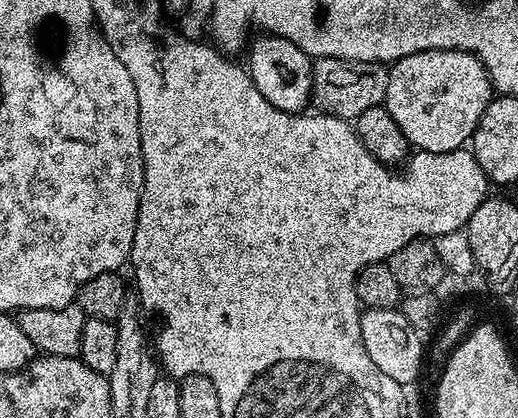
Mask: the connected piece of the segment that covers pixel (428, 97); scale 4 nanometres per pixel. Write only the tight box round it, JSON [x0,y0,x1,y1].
[383,49,494,153]

